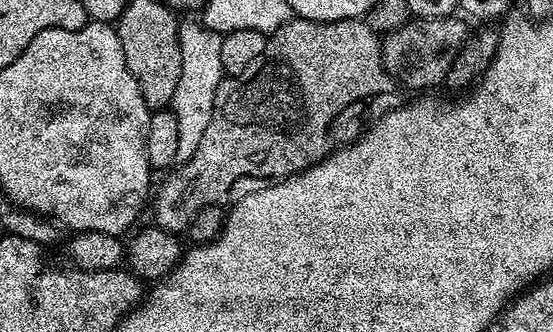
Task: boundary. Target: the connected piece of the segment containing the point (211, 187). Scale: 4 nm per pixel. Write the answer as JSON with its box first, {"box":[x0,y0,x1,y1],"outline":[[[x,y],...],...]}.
{"box":[155,17,386,233],"outline":[[[293,17],[271,32],[262,57],[256,58],[240,75],[226,77],[218,85],[214,113],[210,117],[210,125],[206,125],[206,133],[202,133],[202,141],[198,141],[198,149],[194,149],[192,156],[171,172],[173,175],[165,181],[157,195],[155,192],[155,226],[173,233],[184,233],[199,217],[200,211],[222,202],[239,179],[283,181],[289,175],[321,163],[330,151],[328,130],[332,122],[347,107],[378,94],[384,87],[386,72],[381,42],[381,36],[363,18],[315,23]]]}

